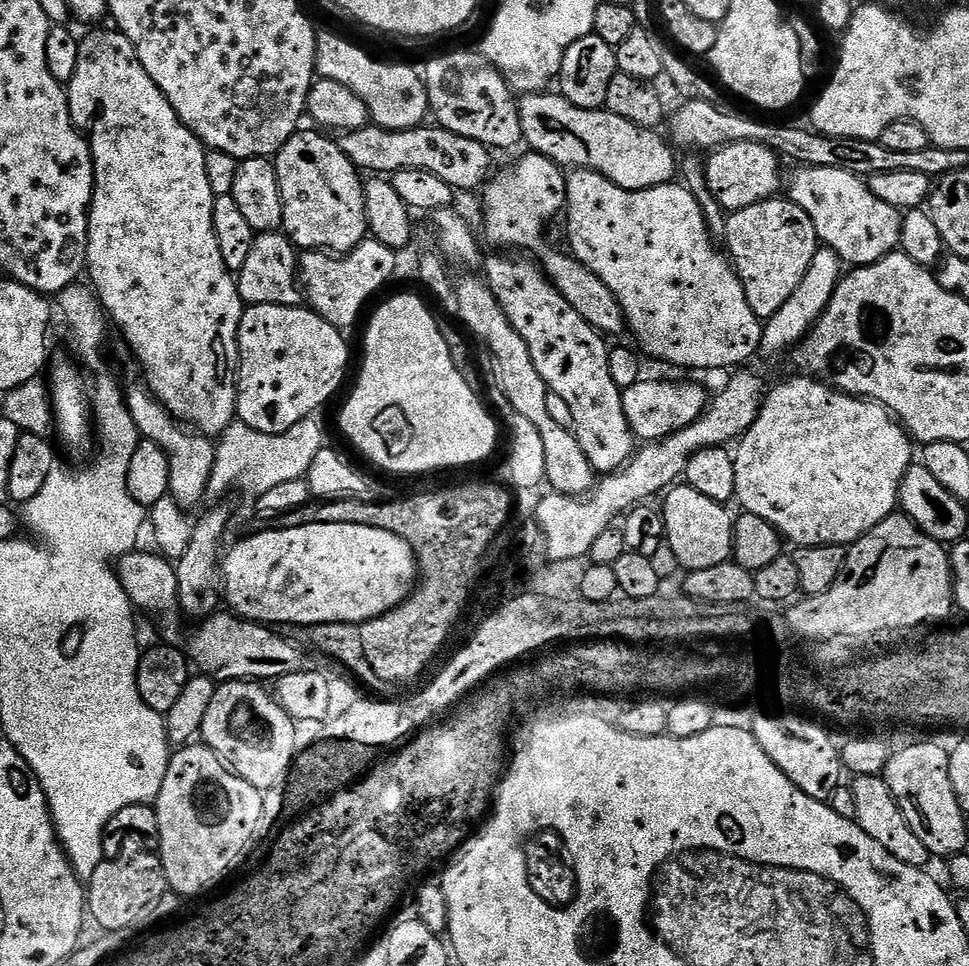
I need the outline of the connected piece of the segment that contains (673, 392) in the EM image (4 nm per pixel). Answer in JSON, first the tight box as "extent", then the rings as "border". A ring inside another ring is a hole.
{"extent":[622,378,710,442],"border":[[[641,378],[634,386],[623,389],[623,393],[622,406],[626,410],[626,422],[630,422],[632,435],[640,442],[664,440],[678,430],[686,430],[686,426],[690,426],[696,421],[710,403],[709,393],[704,393],[702,385],[675,384],[672,380],[648,380],[648,378]]]}

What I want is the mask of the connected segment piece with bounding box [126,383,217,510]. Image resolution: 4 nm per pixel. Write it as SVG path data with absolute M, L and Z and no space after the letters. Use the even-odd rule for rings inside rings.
M143 383L127 385L126 403L134 418L134 426L141 437L154 442L166 454L170 462L169 493L184 510L191 510L208 492L208 482L215 466L217 445L207 436L201 436L195 430L189 430L180 421L173 418L156 397L147 391Z

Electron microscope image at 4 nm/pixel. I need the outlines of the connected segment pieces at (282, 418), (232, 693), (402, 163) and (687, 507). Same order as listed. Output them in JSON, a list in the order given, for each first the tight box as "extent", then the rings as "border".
[{"extent":[236,304,348,435],"border":[[[254,304],[245,307],[240,319],[240,329],[238,330],[238,346],[240,347],[240,367],[238,369],[238,379],[236,382],[236,415],[238,420],[246,426],[253,427],[254,430],[261,431],[266,435],[286,434],[292,426],[297,425],[304,419],[316,414],[316,411],[335,394],[340,388],[340,383],[344,380],[344,371],[348,368],[348,344],[344,341],[345,333],[339,328],[330,326],[330,322],[323,320],[320,315],[313,312],[307,306],[270,306],[269,304]]]},{"extent":[198,680,298,790],"border":[[[255,680],[223,681],[207,707],[198,735],[233,774],[261,790],[277,785],[277,781],[287,777],[298,751],[297,721],[292,720],[275,695],[264,688],[267,687]]]},{"extent":[338,122,493,192],"border":[[[369,122],[364,128],[343,133],[338,143],[340,149],[352,159],[353,166],[364,174],[426,170],[437,178],[442,178],[442,182],[446,182],[454,190],[460,191],[461,188],[468,192],[471,188],[479,189],[489,179],[488,171],[492,168],[493,153],[470,138],[462,138],[462,134],[454,134],[439,126],[428,127],[386,130]]]},{"extent":[663,482,734,570],"border":[[[687,482],[677,483],[667,489],[663,500],[666,544],[669,549],[672,547],[677,562],[684,570],[707,570],[709,566],[729,563],[734,516],[727,512],[729,509],[725,505],[706,498],[706,494],[698,494],[698,490],[691,488]]]}]

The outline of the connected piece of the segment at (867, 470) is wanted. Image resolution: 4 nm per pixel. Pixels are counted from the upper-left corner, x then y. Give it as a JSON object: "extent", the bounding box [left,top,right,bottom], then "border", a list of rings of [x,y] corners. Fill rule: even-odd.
{"extent":[734,374,914,548],"border":[[[796,374],[793,380],[782,381],[773,392],[771,389],[765,395],[764,403],[760,406],[760,413],[754,422],[754,426],[750,426],[747,434],[740,437],[735,445],[734,486],[736,487],[736,494],[734,500],[735,503],[741,504],[741,509],[744,512],[754,514],[758,518],[766,518],[766,522],[770,522],[770,526],[777,528],[781,537],[787,543],[789,540],[792,546],[802,548],[830,546],[831,544],[851,546],[856,541],[861,540],[870,530],[874,530],[874,526],[878,526],[878,522],[882,522],[897,511],[902,478],[906,474],[906,470],[914,463],[912,447],[914,447],[914,441],[909,436],[908,429],[888,409],[876,403],[875,400],[865,400],[859,396],[847,396],[845,392],[833,388],[830,384],[825,384],[822,380],[811,378],[806,374]]]}

